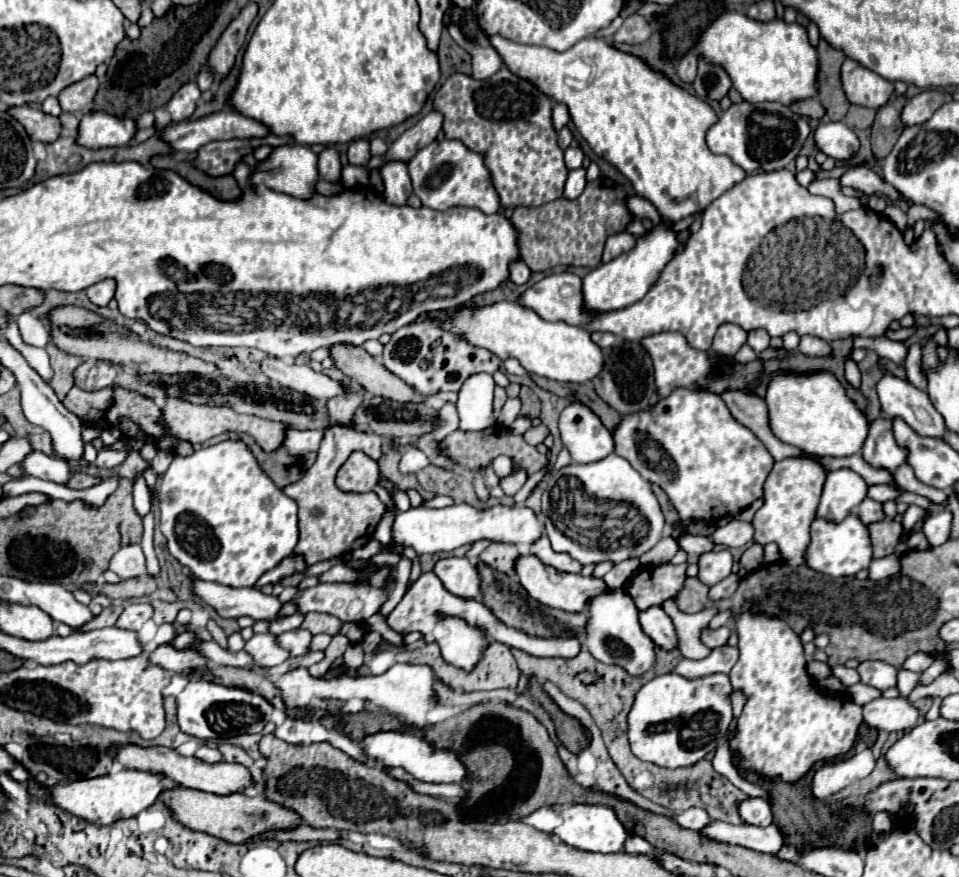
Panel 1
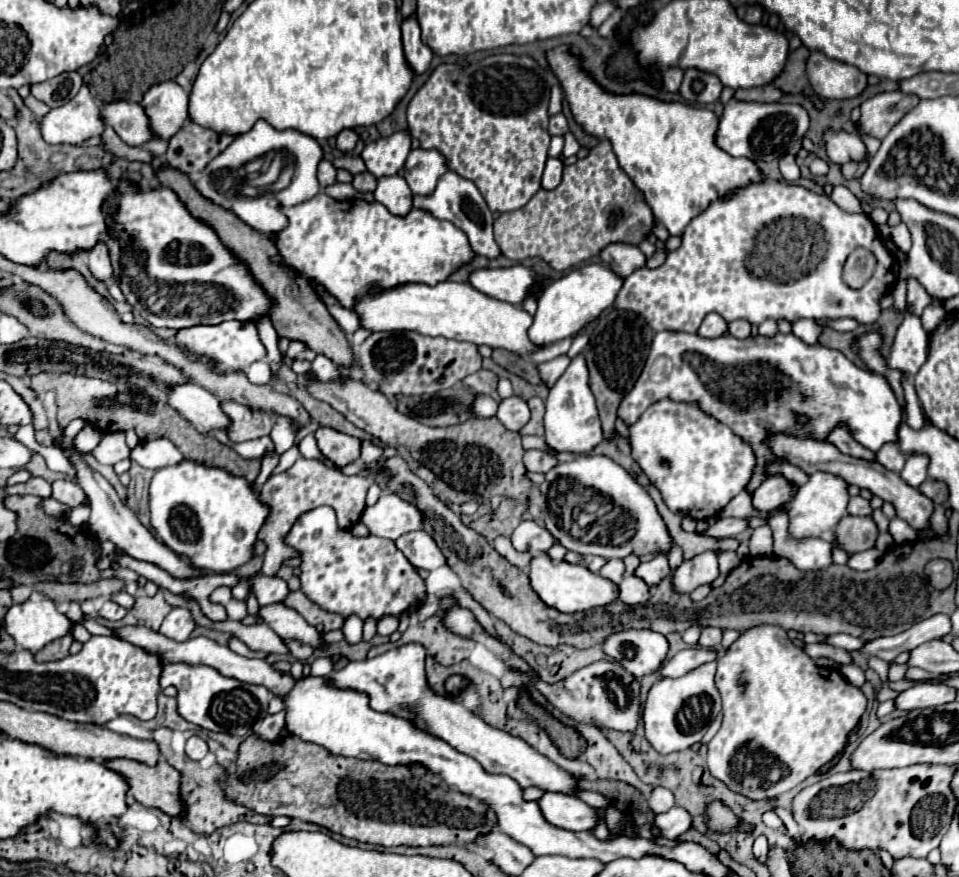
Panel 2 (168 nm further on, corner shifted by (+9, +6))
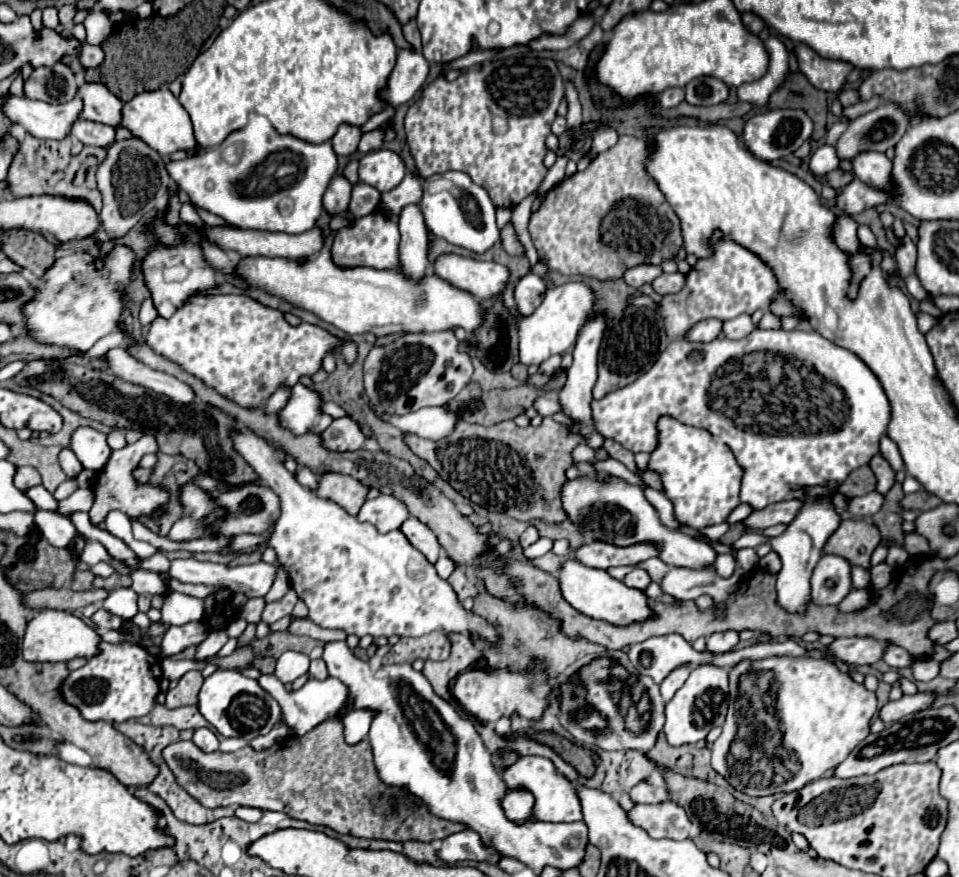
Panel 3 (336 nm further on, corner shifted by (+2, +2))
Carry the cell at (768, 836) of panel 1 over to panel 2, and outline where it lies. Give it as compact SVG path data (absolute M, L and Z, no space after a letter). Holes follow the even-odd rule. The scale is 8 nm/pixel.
M672 807L664 813L654 815L652 825L660 831L660 835L664 835L666 839L678 839L682 833L686 833L692 825L692 817L686 809L682 807Z

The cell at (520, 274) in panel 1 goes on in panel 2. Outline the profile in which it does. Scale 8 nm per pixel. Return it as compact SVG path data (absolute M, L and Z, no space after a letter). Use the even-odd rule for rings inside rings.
M446 171L446 175L442 175L442 179L438 179L438 187L434 193L430 195L416 195L414 197L414 207L422 209L430 215L434 215L436 219L448 219L452 221L458 229L462 229L468 237L470 249L476 255L484 255L488 259L494 259L500 255L500 249L494 241L492 235L492 223L494 223L494 215L488 209L486 201L482 199L478 187L474 187L474 181L470 179L462 179L458 173L454 171Z

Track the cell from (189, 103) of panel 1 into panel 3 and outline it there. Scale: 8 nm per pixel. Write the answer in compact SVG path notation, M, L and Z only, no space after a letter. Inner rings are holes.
M165 87L157 91L145 91L137 97L133 97L129 103L125 103L123 111L125 127L139 139L143 139L151 149L155 149L159 155L167 157L173 151L179 149L193 149L195 137L193 137L193 127L187 111L179 103L179 99Z

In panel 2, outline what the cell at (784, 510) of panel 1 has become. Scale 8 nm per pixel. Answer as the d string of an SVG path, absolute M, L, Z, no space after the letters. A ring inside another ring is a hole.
M788 513L768 519L774 531L774 553L790 559L802 571L822 571L832 565L832 543L826 539L802 539L794 541L788 535Z

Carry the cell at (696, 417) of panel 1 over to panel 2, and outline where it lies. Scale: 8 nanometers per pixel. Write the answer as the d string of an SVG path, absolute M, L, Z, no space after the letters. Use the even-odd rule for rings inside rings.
M662 399L650 405L642 413L642 417L634 425L630 425L630 447L634 461L648 475L648 479L660 489L668 509L684 515L692 513L696 521L714 517L728 505L732 497L744 491L756 465L756 457L752 449L740 437L736 437L730 431L730 427L702 413L694 403L678 403L672 399Z

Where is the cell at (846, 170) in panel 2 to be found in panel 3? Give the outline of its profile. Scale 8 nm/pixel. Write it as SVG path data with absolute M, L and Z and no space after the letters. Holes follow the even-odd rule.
M835 169L835 171L827 173L825 177L827 177L827 183L829 183L833 189L843 189L843 187L847 187L847 183L851 183L851 181L855 179L853 173L847 173L847 171L843 171L843 169Z

